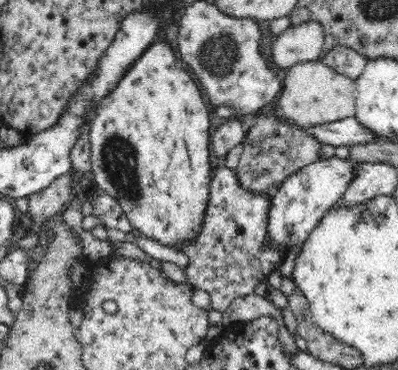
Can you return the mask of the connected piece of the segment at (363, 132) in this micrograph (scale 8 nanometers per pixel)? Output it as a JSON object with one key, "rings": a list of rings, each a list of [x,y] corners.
{"rings":[[[275,110],[273,113],[273,117],[277,119],[277,121],[281,121],[281,123],[287,123],[287,125],[297,125],[297,127],[301,127],[307,135],[313,137],[313,139],[319,141],[321,144],[330,144],[331,146],[353,146],[358,144],[365,143],[373,143],[373,135],[371,135],[371,131],[369,129],[365,129],[363,125],[359,125],[357,123],[357,119],[355,117],[347,117],[345,120],[337,120],[337,122],[330,122],[327,124],[317,124],[317,126],[298,126],[298,124],[294,124],[293,120],[287,118],[282,111]]]}

